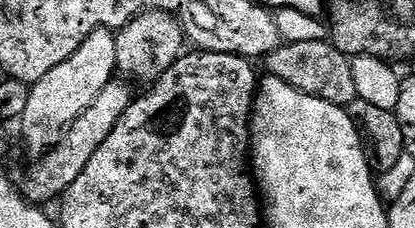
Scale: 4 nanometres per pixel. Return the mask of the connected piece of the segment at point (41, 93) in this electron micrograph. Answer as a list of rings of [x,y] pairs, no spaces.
[[[96,30],[70,56],[70,60],[62,60],[58,68],[46,72],[42,80],[31,83],[30,100],[26,104],[26,112],[18,120],[18,127],[24,133],[24,146],[35,156],[43,156],[53,150],[64,134],[94,104],[98,92],[113,81],[116,68],[116,34],[111,30]]]

